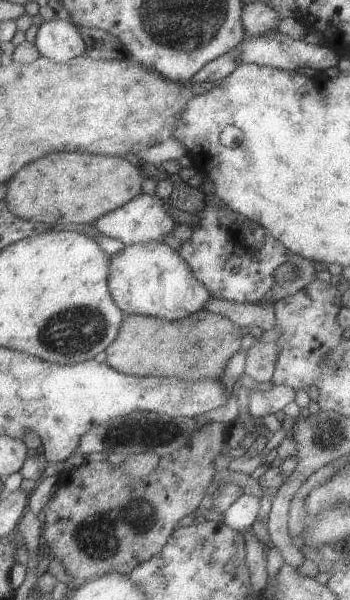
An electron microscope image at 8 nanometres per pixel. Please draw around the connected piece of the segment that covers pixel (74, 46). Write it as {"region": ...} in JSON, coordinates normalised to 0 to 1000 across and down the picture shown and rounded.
{"region":[[[206,33],[126,35],[100,63],[120,93],[169,105],[237,93],[249,87],[249,72],[226,42]]]}

